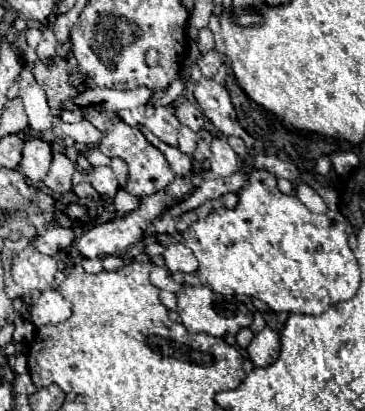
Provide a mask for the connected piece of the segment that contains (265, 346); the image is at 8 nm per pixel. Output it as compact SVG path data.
M262 329L248 345L248 359L254 363L254 367L266 367L272 365L278 359L280 341L278 335L272 329Z

